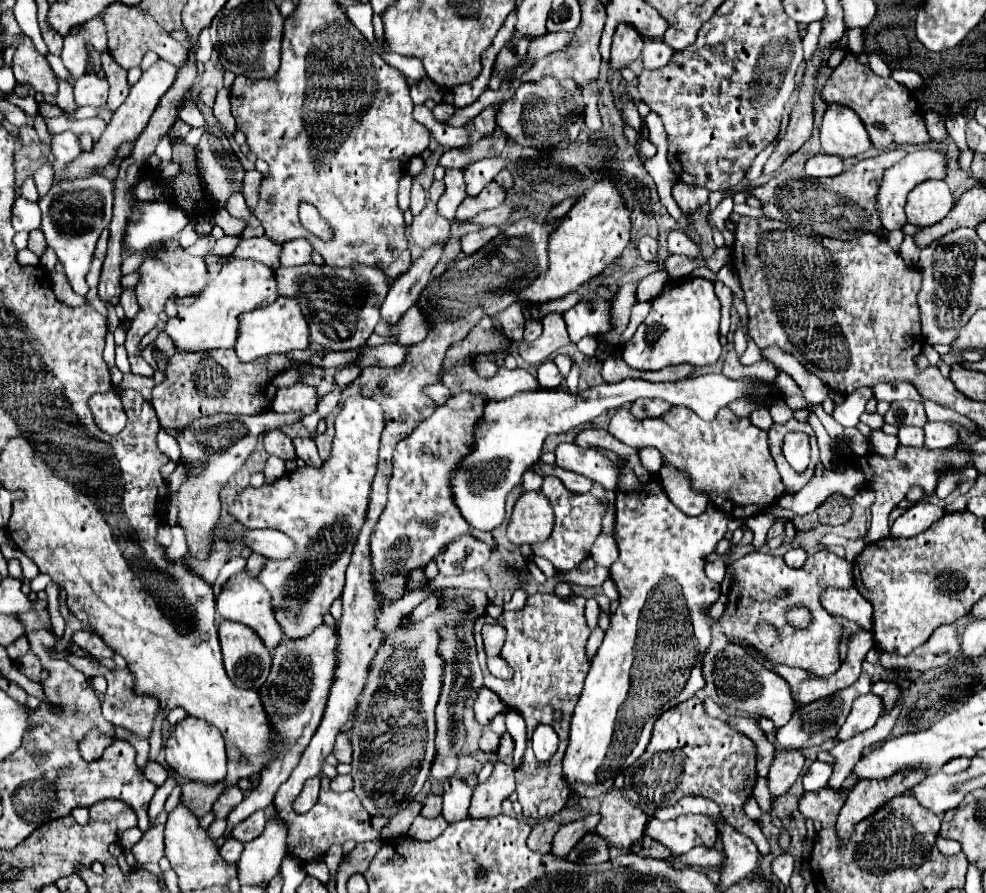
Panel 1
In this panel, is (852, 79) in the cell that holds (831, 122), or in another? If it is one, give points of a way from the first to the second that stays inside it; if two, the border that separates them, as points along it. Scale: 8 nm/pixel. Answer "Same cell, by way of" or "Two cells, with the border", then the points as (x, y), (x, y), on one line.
Two cells, with the border (828, 104), (850, 106), (850, 109), (853, 109), (853, 112), (860, 116), (873, 146)

